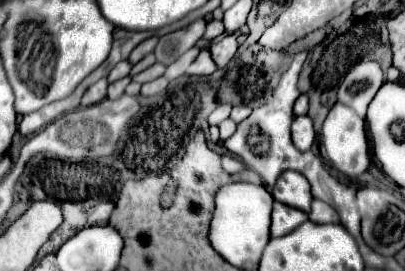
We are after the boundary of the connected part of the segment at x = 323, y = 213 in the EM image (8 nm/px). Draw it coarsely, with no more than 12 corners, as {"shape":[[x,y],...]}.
{"shape":[[323,200],[311,202],[309,220],[317,224],[339,222],[339,214]]}

